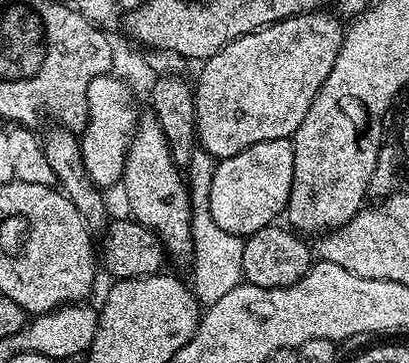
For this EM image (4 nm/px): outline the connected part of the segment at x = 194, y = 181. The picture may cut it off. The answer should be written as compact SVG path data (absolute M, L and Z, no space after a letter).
M198 150L187 164L187 186L193 205L193 259L197 263L197 287L195 294L205 305L215 305L225 299L231 289L240 286L243 279L243 243L244 240L235 234L220 229L209 215L209 194L211 181L217 168L212 155Z

